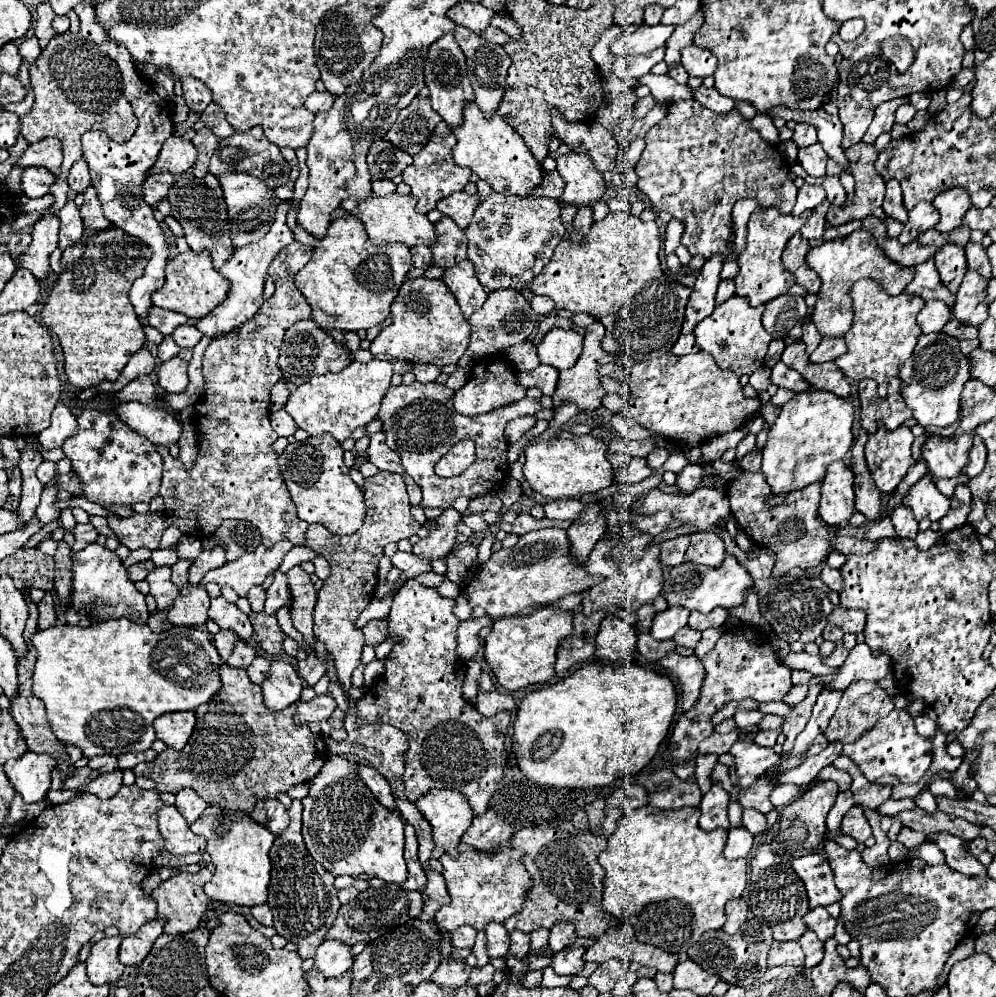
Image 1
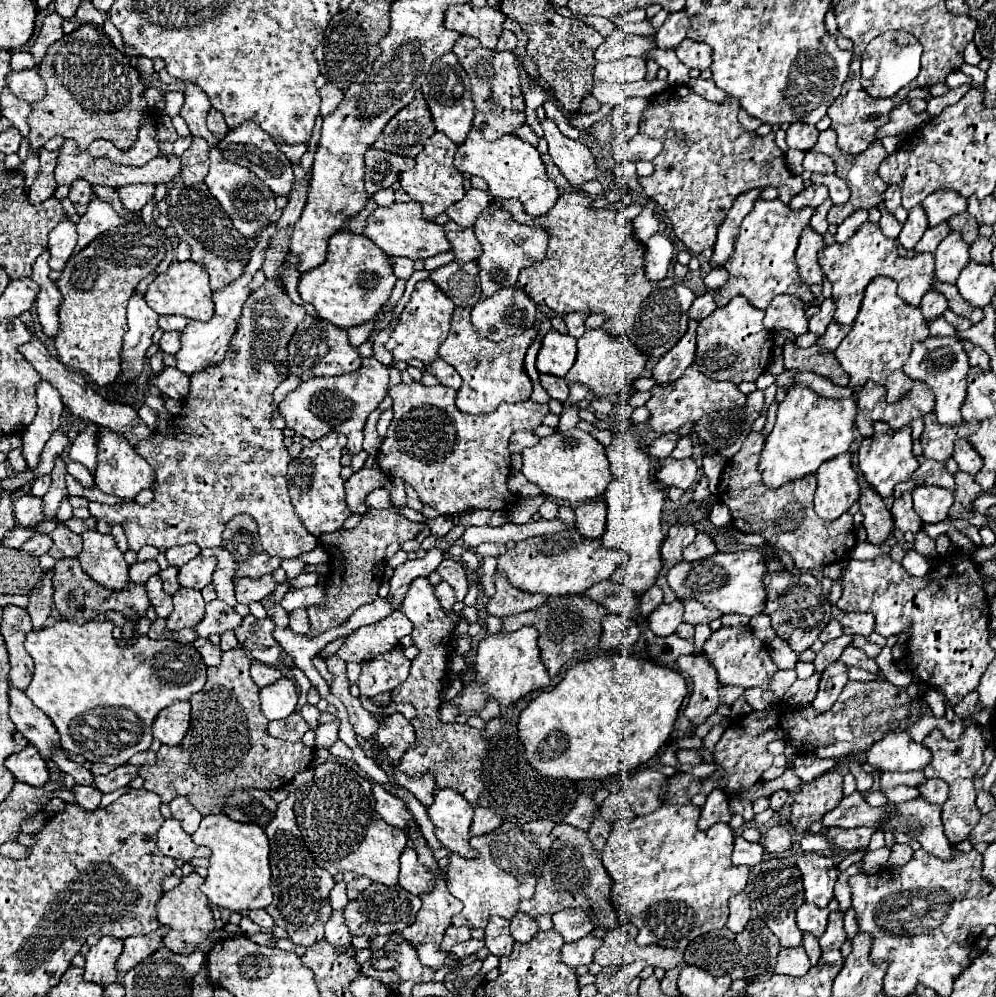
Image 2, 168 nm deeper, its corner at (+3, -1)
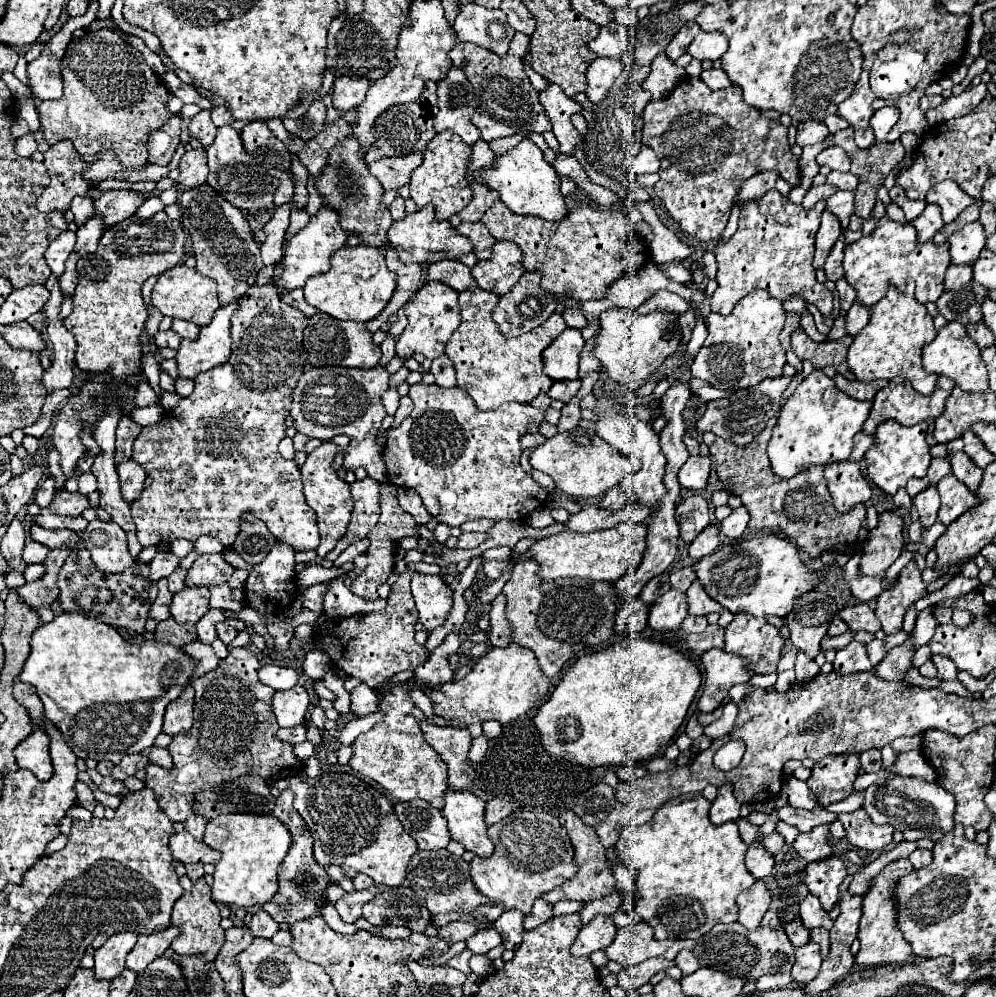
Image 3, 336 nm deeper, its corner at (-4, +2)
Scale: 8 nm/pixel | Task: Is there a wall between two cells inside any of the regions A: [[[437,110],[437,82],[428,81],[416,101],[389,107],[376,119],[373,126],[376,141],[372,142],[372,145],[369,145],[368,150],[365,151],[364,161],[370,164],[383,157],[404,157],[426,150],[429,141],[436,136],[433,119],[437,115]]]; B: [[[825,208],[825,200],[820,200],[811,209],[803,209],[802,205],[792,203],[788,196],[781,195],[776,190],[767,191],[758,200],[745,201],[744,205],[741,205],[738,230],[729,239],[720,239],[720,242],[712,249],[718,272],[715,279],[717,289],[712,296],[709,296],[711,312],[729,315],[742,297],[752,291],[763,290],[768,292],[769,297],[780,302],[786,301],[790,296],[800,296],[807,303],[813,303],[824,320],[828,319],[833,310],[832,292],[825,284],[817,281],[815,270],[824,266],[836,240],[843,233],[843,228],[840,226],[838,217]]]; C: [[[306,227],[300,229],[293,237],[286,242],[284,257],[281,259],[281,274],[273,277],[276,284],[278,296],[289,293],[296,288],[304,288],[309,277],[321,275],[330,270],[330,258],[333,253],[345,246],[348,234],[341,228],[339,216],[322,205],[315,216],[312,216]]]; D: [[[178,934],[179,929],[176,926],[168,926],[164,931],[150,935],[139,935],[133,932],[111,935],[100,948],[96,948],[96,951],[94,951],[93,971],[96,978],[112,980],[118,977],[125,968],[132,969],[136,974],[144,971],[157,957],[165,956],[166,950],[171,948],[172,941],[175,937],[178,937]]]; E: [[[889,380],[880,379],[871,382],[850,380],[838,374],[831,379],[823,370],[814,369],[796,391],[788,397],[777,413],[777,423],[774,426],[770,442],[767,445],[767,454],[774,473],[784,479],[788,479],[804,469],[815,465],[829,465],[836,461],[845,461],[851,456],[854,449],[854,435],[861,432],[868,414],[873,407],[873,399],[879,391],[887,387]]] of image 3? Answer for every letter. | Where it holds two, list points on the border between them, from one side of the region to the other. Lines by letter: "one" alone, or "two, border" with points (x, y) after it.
A: one
B: two, border (825, 210), (820, 216), (820, 223), (814, 238), (812, 266), (815, 269)
C: one
D: two, border (138, 934), (133, 947), (125, 957), (125, 967)
E: two, border (833, 379), (834, 383), (850, 396), (858, 399), (872, 400)

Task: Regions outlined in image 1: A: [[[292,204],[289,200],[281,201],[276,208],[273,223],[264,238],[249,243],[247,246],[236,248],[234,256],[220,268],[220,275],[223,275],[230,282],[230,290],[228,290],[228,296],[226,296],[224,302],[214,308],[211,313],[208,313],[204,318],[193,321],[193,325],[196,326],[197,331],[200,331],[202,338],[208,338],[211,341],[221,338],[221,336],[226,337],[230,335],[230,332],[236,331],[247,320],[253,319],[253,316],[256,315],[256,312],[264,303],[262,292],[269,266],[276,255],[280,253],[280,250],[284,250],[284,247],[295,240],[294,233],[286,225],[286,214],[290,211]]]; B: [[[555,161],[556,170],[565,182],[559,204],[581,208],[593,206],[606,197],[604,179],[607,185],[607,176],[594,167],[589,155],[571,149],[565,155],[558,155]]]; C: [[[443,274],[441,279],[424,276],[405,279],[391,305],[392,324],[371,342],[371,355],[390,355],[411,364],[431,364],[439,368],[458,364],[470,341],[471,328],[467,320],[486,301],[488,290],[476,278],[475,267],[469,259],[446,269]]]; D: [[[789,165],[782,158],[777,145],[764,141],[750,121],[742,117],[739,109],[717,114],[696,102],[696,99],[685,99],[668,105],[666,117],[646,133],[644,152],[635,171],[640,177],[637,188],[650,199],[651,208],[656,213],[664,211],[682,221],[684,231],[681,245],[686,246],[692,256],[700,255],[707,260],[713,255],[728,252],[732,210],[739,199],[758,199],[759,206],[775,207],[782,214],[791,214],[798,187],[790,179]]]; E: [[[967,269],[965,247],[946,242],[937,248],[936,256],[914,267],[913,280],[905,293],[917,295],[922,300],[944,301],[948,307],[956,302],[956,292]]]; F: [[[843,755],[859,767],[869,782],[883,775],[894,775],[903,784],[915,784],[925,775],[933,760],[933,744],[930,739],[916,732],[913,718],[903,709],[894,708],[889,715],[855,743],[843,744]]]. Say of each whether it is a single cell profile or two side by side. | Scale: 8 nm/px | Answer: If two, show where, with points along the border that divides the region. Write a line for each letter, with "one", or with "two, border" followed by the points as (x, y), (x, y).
A: one
B: one
C: two, border (441, 278), (453, 295), (461, 313), (467, 319)
D: one
E: two, border (933, 259), (940, 281), (955, 293)
F: one

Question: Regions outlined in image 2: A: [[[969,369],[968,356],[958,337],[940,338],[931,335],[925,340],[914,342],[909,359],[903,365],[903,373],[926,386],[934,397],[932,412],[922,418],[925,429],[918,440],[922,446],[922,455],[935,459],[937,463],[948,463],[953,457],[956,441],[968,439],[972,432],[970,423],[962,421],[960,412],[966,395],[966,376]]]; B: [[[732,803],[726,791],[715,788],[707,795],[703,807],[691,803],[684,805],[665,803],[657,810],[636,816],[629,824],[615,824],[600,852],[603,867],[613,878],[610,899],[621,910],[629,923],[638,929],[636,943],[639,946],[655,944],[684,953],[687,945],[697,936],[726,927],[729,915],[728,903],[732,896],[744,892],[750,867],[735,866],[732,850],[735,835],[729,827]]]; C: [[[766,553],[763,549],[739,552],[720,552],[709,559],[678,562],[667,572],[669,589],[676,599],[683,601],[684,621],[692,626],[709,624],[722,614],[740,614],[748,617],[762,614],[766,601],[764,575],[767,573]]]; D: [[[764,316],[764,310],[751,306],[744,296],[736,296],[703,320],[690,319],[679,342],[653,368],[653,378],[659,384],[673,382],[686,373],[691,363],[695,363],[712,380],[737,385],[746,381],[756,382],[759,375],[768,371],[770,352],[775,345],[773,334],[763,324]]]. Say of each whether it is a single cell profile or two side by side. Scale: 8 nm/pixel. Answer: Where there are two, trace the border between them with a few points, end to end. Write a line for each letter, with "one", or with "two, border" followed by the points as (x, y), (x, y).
A: two, border (932, 412), (933, 418), (940, 424), (955, 425), (962, 422)
B: two, border (700, 807), (696, 824), (698, 829), (704, 830), (718, 822), (728, 823)
C: two, border (683, 601), (685, 599), (698, 600), (706, 607), (716, 609), (721, 615)
D: two, border (699, 321), (695, 328), (694, 362)

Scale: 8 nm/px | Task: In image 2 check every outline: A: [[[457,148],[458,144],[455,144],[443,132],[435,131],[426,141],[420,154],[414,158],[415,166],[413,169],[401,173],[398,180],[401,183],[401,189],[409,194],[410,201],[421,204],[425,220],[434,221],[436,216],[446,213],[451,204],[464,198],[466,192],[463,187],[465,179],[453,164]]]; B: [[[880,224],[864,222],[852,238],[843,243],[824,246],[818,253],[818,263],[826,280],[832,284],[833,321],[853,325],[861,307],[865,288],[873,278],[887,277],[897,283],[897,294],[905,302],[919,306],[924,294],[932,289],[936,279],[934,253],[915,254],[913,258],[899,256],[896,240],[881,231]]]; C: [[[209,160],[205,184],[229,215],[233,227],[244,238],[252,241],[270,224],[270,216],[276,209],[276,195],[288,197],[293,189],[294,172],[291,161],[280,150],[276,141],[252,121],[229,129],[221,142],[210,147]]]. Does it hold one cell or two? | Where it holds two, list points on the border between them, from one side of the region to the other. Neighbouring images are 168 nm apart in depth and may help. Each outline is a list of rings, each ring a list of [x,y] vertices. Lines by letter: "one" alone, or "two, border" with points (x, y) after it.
A: one
B: one
C: two, border (215, 145), (226, 159), (246, 167), (275, 195)

